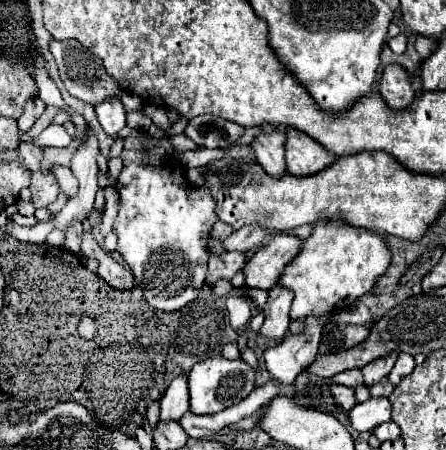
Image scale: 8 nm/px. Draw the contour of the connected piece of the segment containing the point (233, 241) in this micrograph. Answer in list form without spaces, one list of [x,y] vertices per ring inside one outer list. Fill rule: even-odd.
[[[245,226],[237,232],[233,232],[229,238],[223,240],[223,248],[227,252],[247,252],[251,248],[255,248],[259,242],[263,242],[267,236],[265,230],[261,230],[259,226]]]

